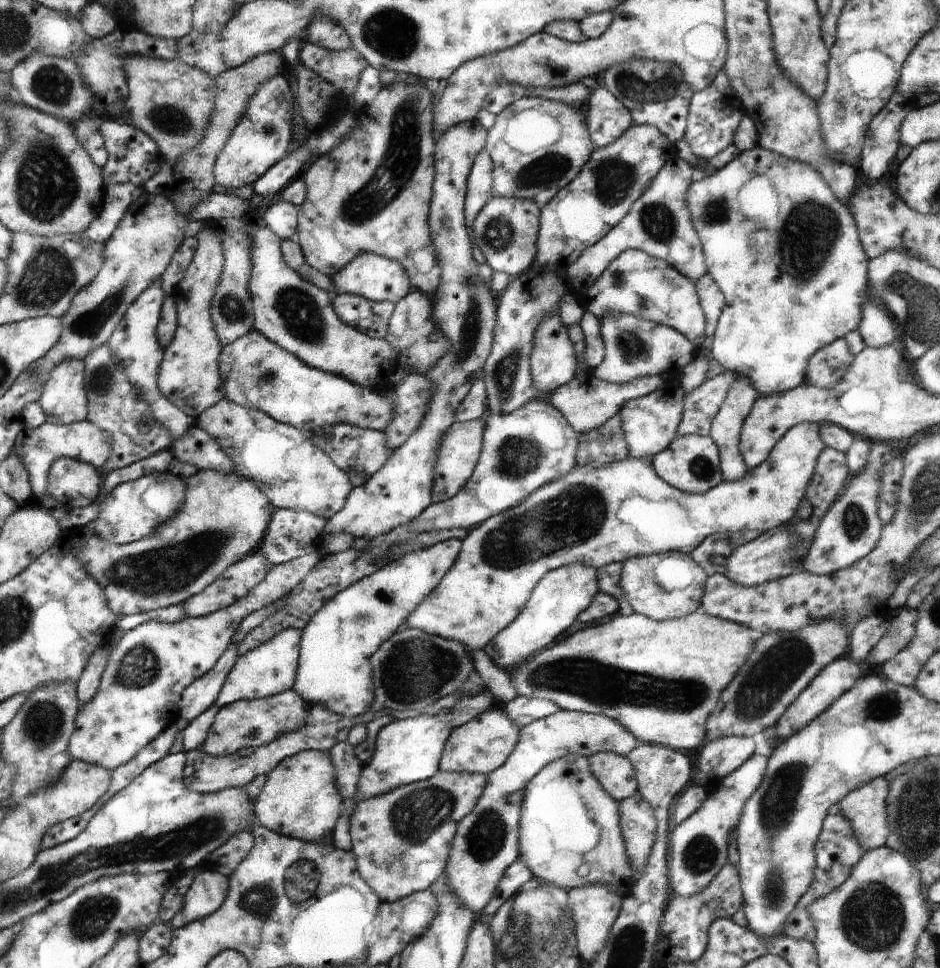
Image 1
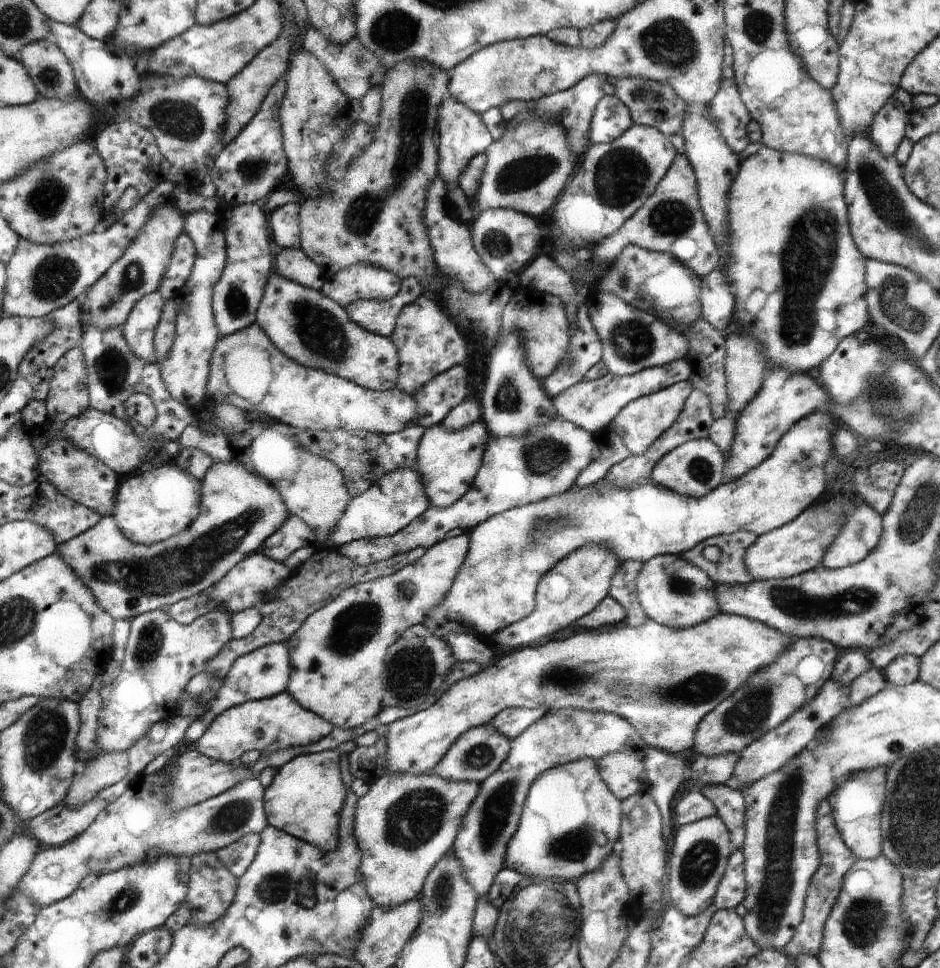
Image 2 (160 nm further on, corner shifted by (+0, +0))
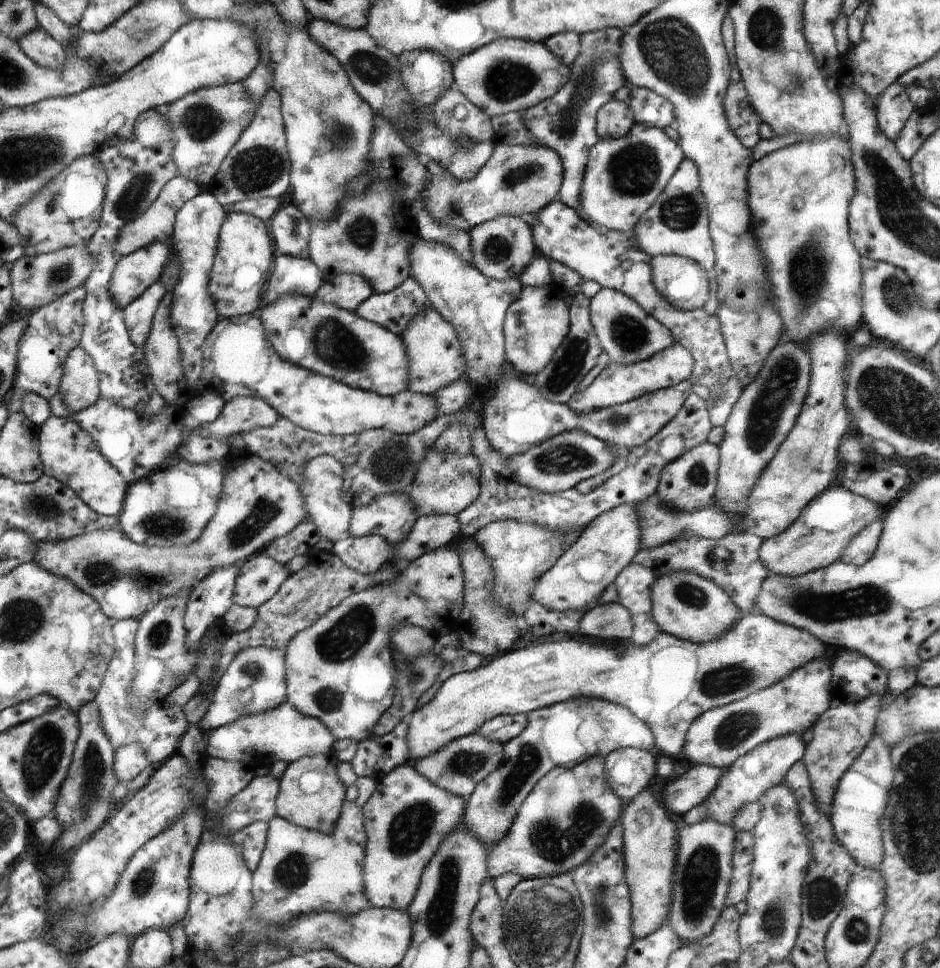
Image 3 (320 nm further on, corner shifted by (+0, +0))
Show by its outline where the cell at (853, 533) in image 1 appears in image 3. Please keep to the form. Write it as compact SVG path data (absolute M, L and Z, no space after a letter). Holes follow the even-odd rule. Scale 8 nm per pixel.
M876 521L858 533L850 542L840 561L859 567L866 564L875 554L883 532L882 521Z

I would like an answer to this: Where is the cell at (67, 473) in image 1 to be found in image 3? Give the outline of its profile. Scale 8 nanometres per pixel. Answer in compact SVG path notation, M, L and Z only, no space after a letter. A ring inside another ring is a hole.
M56 414L43 426L41 455L45 472L68 483L96 512L106 517L120 517L126 506L131 483L123 472L100 450L96 439L73 417Z

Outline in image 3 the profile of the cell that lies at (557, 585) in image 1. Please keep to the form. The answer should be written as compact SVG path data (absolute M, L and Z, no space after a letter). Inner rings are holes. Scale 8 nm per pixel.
M640 503L623 504L600 514L582 530L575 544L563 552L558 564L534 582L531 598L546 608L560 612L594 606L603 590L618 579L622 570L634 562L639 550L643 548L644 540L645 530Z

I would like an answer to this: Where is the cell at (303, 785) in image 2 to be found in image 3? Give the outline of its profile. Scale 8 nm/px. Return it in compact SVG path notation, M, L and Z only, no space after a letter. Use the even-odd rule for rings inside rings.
M333 751L291 762L280 778L276 816L307 829L332 833L342 812L346 792L346 786L339 777L338 764L338 757Z

